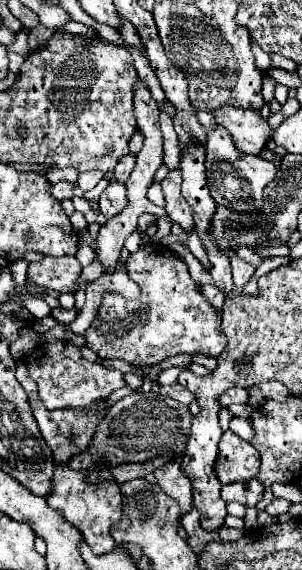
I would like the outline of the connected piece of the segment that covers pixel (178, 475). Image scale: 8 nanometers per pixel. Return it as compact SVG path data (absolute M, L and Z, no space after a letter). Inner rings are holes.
M170 461L170 463L164 463L162 467L156 467L154 477L156 477L156 483L162 487L162 491L178 501L182 513L192 509L190 479L186 479L186 475L182 475L178 461Z

